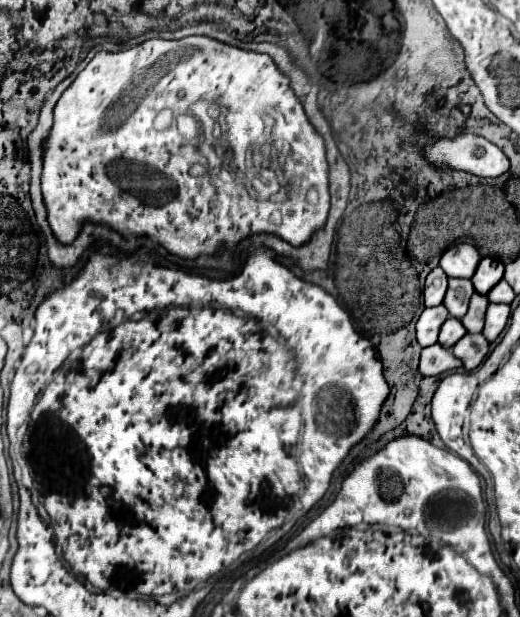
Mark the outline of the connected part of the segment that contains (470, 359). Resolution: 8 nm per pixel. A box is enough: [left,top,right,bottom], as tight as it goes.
[453,333,489,371]

